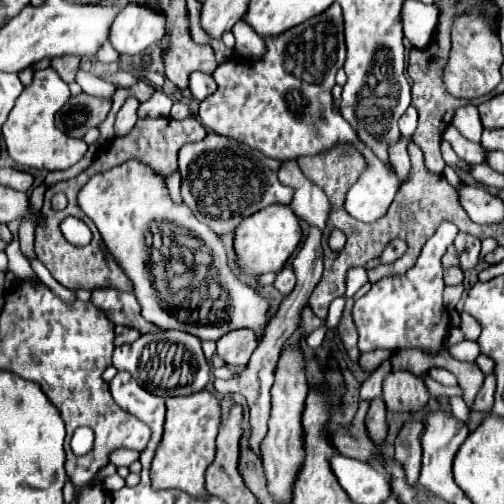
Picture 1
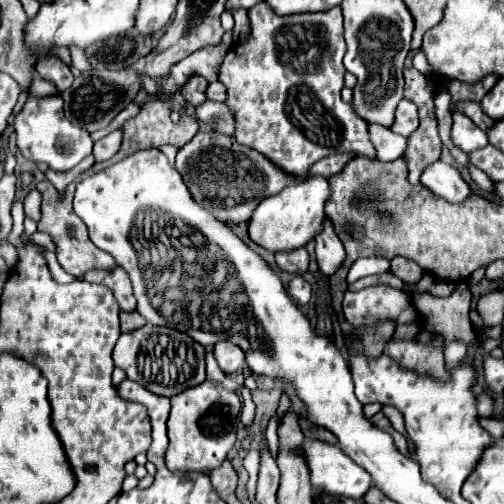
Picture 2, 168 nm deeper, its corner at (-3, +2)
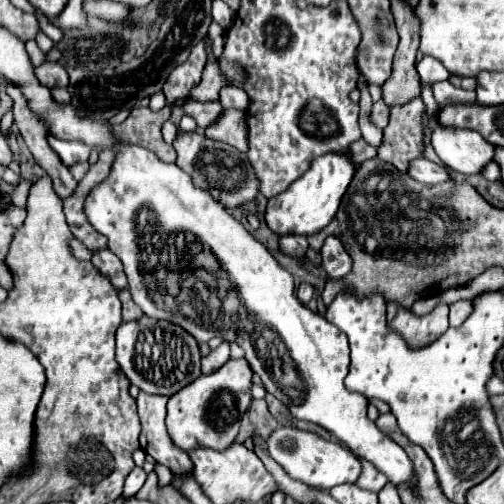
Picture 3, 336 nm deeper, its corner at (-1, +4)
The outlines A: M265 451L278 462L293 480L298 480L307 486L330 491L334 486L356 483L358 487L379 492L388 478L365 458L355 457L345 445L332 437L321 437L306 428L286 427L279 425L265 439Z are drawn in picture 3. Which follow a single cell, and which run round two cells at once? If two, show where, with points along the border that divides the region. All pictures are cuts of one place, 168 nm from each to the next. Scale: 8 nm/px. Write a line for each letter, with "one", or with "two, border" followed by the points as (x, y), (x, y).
A: two, border (358, 457), (360, 475), (355, 482)

